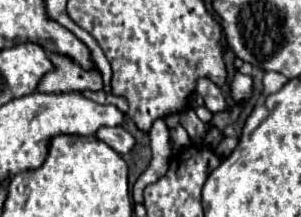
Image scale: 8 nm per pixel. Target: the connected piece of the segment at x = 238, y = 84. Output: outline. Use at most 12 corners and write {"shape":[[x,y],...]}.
{"shape":[[235,72],[229,94],[235,102],[247,102],[253,94],[251,76]]}

